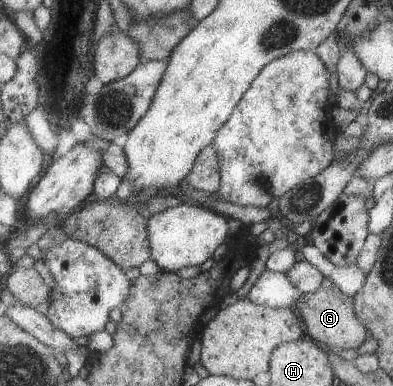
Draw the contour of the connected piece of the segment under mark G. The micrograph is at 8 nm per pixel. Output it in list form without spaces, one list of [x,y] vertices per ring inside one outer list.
[[[326,277],[320,288],[313,293],[304,293],[296,304],[299,316],[305,322],[307,333],[320,344],[329,348],[346,350],[358,348],[370,337],[366,325],[358,318],[355,297],[346,296],[330,278]]]

